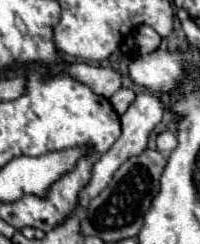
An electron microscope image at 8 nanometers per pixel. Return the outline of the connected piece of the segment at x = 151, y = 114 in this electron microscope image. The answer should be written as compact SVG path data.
M139 93L135 103L127 109L127 113L121 117L121 137L115 141L115 145L103 155L99 157L99 161L95 161L93 165L93 171L91 171L91 181L83 187L83 193L79 193L79 207L87 207L89 201L93 197L97 197L109 183L111 175L119 169L119 165L133 157L133 155L139 155L145 147L147 147L147 139L149 139L149 133L153 131L153 127L163 119L163 113L165 113L165 103L159 95L155 93Z

